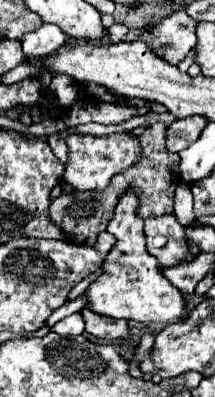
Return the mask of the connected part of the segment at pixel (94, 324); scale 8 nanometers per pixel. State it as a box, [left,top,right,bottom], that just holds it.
[81,310,129,340]

